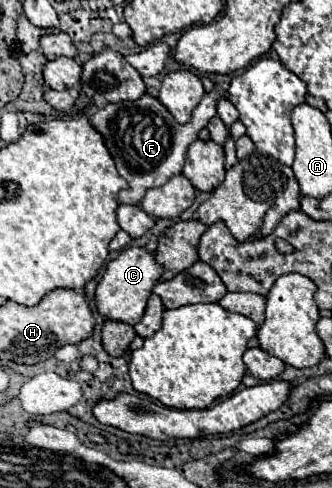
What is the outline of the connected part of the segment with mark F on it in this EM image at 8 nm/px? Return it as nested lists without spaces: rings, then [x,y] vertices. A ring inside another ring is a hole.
[[[214,89],[212,93],[206,93],[200,101],[200,105],[194,109],[190,123],[180,125],[170,111],[150,95],[142,95],[136,101],[126,101],[126,103],[108,103],[106,107],[98,109],[92,117],[90,123],[92,127],[102,135],[118,173],[126,183],[130,185],[130,191],[122,191],[118,195],[120,203],[130,203],[138,205],[146,191],[152,187],[164,185],[170,177],[180,175],[184,161],[186,161],[186,151],[188,145],[198,139],[198,131],[208,125],[208,121],[216,115],[216,103],[220,97],[226,97],[226,93]],[[120,137],[124,143],[124,155],[120,155]]]

